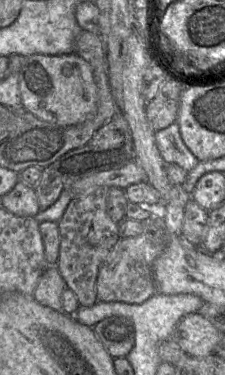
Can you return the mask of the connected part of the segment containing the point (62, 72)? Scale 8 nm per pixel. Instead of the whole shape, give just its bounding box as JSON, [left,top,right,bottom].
[19,53,98,126]

